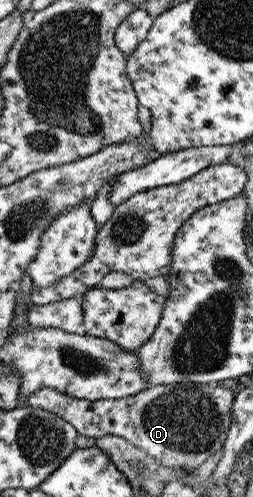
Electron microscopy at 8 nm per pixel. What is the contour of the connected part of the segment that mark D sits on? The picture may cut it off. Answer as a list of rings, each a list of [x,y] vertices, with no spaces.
[[[181,382],[145,389],[138,394],[119,400],[75,399],[72,396],[61,395],[51,388],[43,388],[29,396],[27,401],[18,398],[18,405],[24,402],[24,405],[58,414],[65,422],[72,424],[80,436],[97,439],[113,434],[133,444],[141,451],[145,451],[165,468],[185,468],[185,470],[193,471],[210,456],[222,450],[232,422],[232,407],[235,398],[235,394],[220,383],[207,385]]]

